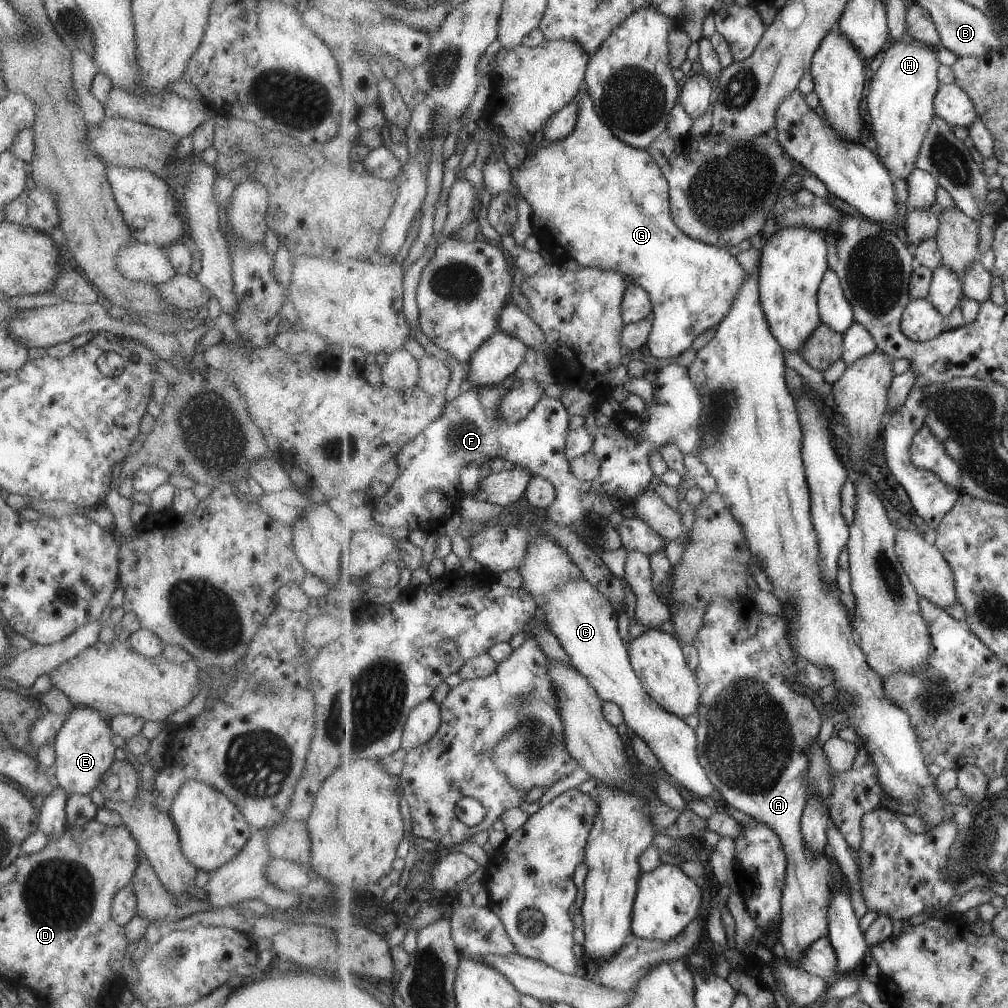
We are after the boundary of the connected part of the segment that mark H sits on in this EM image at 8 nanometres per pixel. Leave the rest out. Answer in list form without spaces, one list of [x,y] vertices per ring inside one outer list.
[[[916,39],[910,43],[892,40],[883,51],[882,64],[870,82],[868,112],[872,118],[871,131],[877,144],[878,156],[894,177],[903,180],[909,178],[916,170],[915,166],[921,144],[923,144],[925,135],[936,117],[936,96],[942,85],[938,76],[941,68],[941,62],[937,56],[938,51],[939,48]]]

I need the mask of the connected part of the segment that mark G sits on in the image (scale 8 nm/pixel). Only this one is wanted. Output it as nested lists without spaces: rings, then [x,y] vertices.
[[[581,86],[581,90],[576,94],[577,100],[579,100],[579,120],[577,120],[577,128],[567,138],[559,140],[557,142],[539,142],[532,152],[525,157],[523,162],[517,167],[513,168],[511,174],[513,175],[513,184],[519,188],[519,194],[531,204],[533,207],[532,221],[534,233],[541,240],[543,244],[543,250],[551,252],[553,254],[555,262],[560,264],[564,261],[568,261],[570,258],[575,258],[581,266],[593,267],[593,268],[607,268],[607,270],[617,270],[621,274],[627,276],[630,283],[635,283],[645,287],[645,290],[651,294],[651,302],[653,302],[654,323],[653,330],[651,331],[650,339],[647,342],[651,355],[655,358],[672,358],[681,356],[687,348],[691,348],[693,343],[700,337],[706,330],[712,329],[724,320],[724,318],[731,312],[733,308],[733,302],[737,300],[739,296],[739,290],[741,290],[741,284],[745,282],[747,273],[745,268],[739,264],[739,260],[733,254],[729,254],[729,249],[722,249],[718,246],[708,245],[694,237],[690,237],[685,234],[675,222],[671,210],[671,197],[670,186],[665,178],[665,173],[661,170],[661,167],[653,160],[653,156],[649,154],[648,149],[638,149],[628,144],[625,144],[620,138],[617,138],[613,134],[613,131],[605,122],[603,122],[600,114],[597,114],[595,102],[593,102],[593,96],[589,94],[589,91]]]

